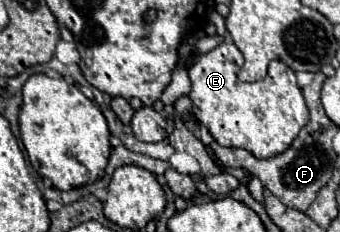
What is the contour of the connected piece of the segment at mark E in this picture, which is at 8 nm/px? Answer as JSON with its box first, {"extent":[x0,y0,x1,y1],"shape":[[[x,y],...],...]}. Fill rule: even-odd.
{"extent":[189,42,309,158],"shape":[[[221,42],[211,52],[195,58],[189,68],[189,98],[193,100],[193,114],[203,126],[207,126],[217,144],[243,148],[255,158],[277,156],[291,146],[309,120],[301,88],[297,86],[291,68],[279,60],[269,64],[269,72],[263,80],[251,84],[237,78],[241,64],[243,58],[233,42]]]}

